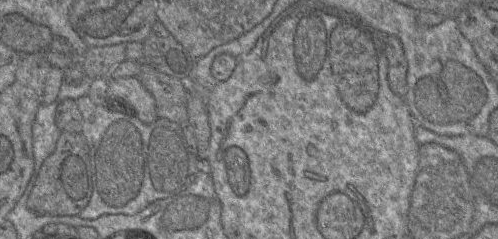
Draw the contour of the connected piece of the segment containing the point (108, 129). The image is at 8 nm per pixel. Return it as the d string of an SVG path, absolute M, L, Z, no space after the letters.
M88 95L78 98L76 104L82 115L81 134L90 151L92 168L92 195L87 206L79 214L80 218L94 220L108 214L134 215L153 202L187 188L202 168L197 154L188 150L182 125L162 117L151 124L144 124L136 117L124 115L122 112L111 112L104 105L95 105Z

